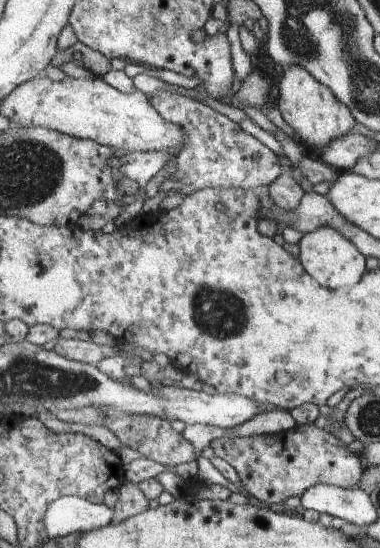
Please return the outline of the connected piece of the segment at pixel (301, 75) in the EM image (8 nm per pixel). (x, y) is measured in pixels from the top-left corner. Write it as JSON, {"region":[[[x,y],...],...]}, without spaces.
{"region":[[[304,66],[286,67],[278,88],[279,98],[276,107],[280,108],[284,119],[296,131],[304,146],[322,151],[332,140],[354,131],[357,119],[352,110],[337,100],[335,93],[320,83]]]}

